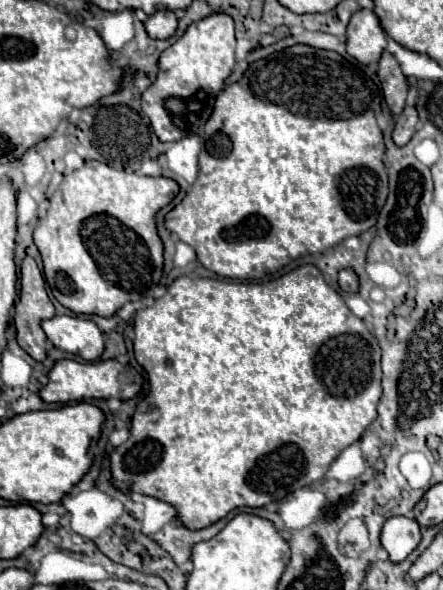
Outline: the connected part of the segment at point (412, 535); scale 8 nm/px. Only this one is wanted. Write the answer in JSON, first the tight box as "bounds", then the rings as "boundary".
{"bounds":[382,516,422,562],"boundary":[[[392,516],[382,528],[382,546],[388,550],[390,560],[402,562],[422,540],[420,524],[412,516]]]}

